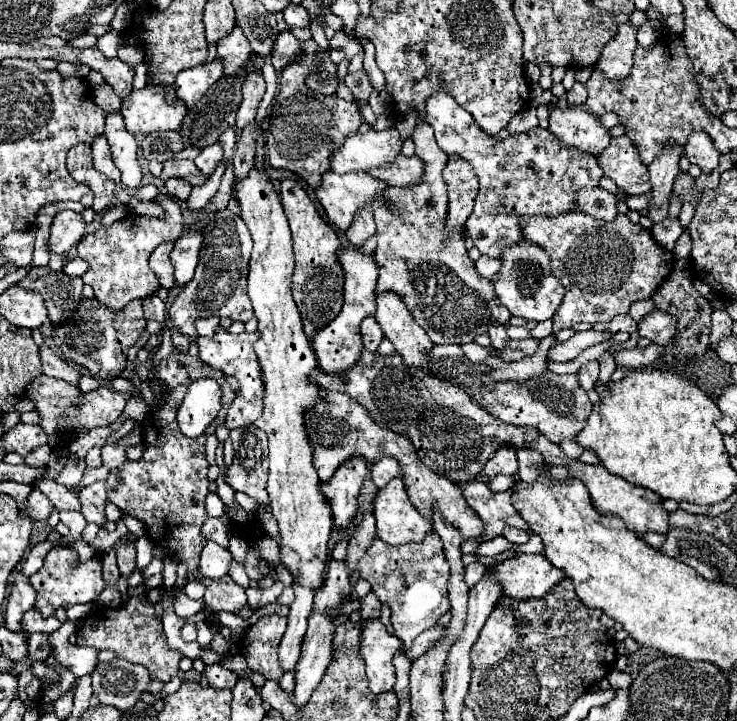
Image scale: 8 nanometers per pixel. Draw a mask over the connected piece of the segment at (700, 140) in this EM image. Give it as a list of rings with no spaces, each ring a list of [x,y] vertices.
[[[695,131],[687,139],[685,157],[689,159],[689,163],[697,165],[703,175],[709,175],[713,169],[717,169],[721,153],[715,151],[715,145],[705,131]]]

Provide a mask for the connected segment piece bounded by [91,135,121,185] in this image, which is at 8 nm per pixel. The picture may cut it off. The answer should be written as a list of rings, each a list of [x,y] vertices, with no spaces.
[[[105,135],[97,137],[95,143],[93,143],[93,163],[95,163],[95,169],[103,175],[107,175],[111,181],[115,181],[117,185],[121,183],[121,171],[115,167],[113,159],[111,159],[111,153],[109,153],[109,143],[105,139]]]

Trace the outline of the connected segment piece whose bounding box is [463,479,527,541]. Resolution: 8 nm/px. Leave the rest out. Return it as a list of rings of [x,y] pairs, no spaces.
[[[471,479],[463,485],[463,495],[465,495],[467,503],[483,519],[485,541],[501,535],[505,525],[513,525],[513,527],[527,531],[527,525],[523,523],[521,515],[513,507],[511,491],[491,493],[487,483],[481,483],[479,479]]]

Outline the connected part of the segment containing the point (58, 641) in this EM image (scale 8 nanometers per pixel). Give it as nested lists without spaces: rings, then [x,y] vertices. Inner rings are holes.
[[[63,623],[63,627],[59,631],[49,635],[51,653],[55,655],[57,663],[61,663],[65,669],[69,669],[75,677],[83,677],[95,669],[97,649],[71,645],[69,639],[65,639],[65,629],[67,629],[67,623]]]

